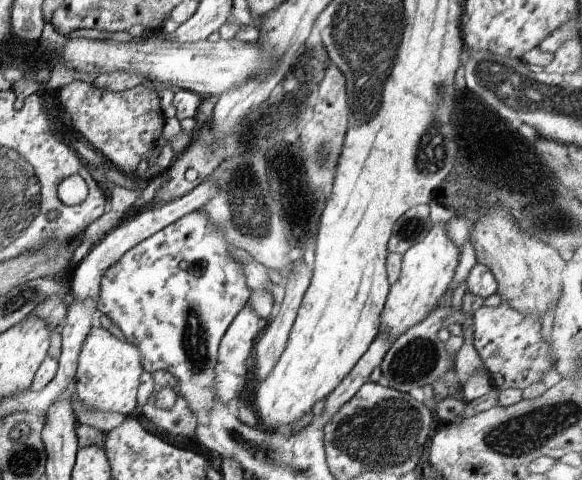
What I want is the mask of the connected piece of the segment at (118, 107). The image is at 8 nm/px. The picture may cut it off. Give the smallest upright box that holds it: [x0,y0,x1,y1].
[60,81,166,177]

